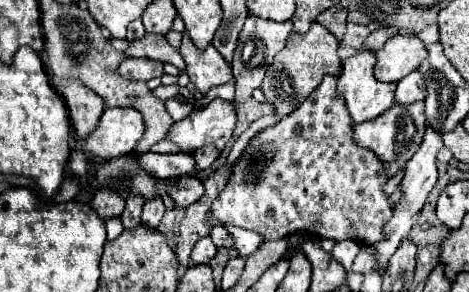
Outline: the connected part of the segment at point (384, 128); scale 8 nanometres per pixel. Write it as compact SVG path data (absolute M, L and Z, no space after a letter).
M416 101L412 105L394 105L388 111L384 111L384 115L376 117L374 121L354 125L354 139L358 145L374 151L384 163L384 167L390 171L390 175L394 175L416 153L418 145L422 143L424 129L426 129L424 101Z

